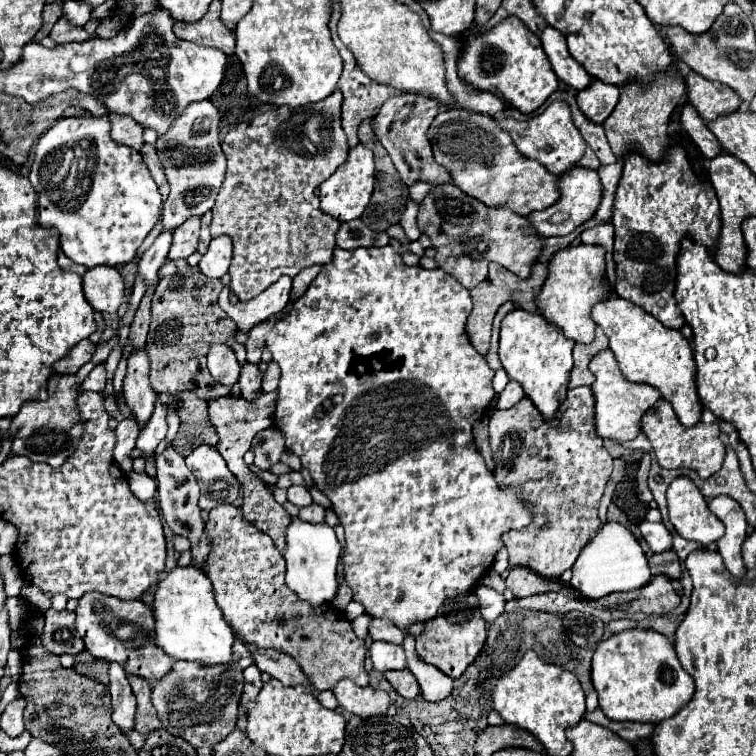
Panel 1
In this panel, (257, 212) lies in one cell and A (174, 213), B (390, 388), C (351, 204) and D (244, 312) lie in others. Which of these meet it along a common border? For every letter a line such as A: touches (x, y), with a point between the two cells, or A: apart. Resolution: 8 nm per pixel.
A: touches (225, 171)
B: touches (332, 257)
C: touches (327, 214)
D: touches (266, 288)

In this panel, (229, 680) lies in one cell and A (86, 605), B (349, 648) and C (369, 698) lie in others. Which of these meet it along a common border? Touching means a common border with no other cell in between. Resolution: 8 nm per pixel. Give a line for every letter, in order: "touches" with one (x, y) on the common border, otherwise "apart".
A: touches (165, 673)
B: apart
C: apart

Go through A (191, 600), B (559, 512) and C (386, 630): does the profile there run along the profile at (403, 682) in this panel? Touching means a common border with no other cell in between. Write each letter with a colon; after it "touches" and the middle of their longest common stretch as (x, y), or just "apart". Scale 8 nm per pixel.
A: apart
B: apart
C: apart

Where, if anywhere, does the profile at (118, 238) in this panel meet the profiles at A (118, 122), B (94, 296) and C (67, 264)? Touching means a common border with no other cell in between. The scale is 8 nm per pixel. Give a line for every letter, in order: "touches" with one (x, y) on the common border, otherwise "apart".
A: touches (116, 140)
B: touches (103, 265)
C: touches (73, 260)

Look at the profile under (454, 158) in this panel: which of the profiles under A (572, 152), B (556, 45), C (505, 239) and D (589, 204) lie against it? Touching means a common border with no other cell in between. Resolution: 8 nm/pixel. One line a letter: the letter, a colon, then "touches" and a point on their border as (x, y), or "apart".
A: touches (521, 152)
B: apart
C: touches (486, 204)
D: touches (550, 204)

